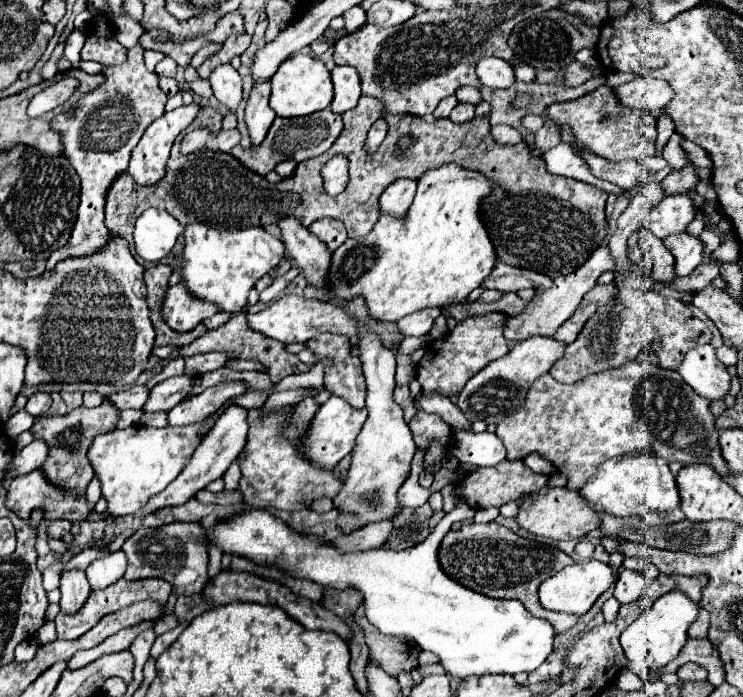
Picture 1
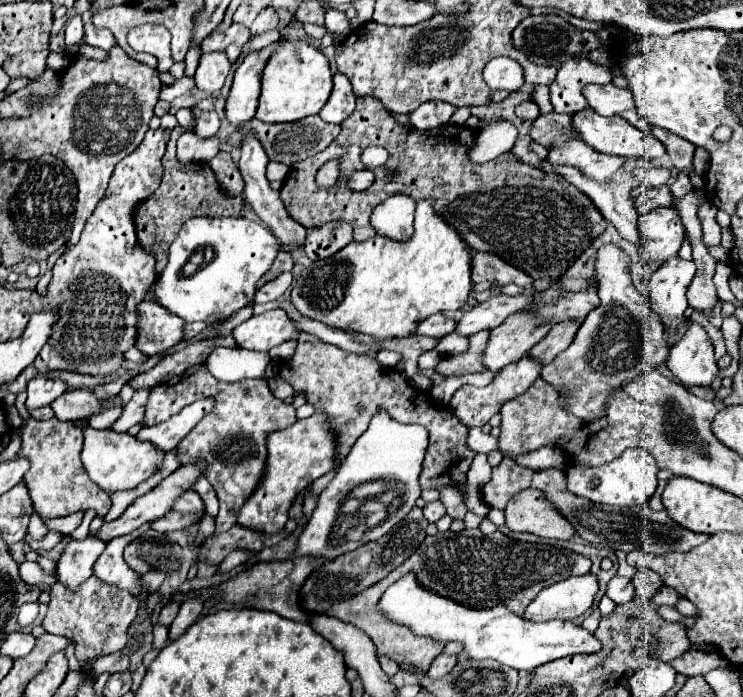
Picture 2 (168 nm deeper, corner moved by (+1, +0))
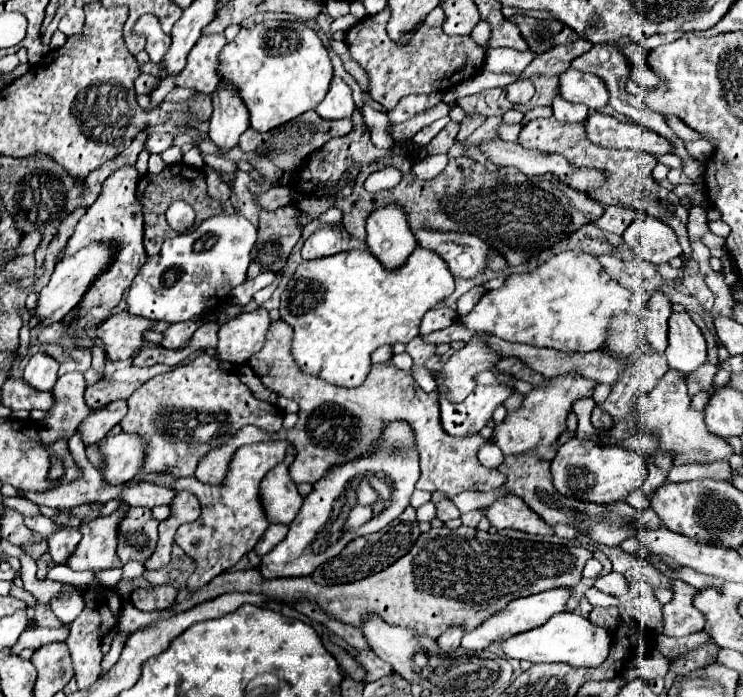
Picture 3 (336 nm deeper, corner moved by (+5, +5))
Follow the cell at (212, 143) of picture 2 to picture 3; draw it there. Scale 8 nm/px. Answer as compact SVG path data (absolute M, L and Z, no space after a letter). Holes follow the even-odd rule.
M158 132L148 134L148 138L144 142L144 150L148 150L150 154L160 154L170 146L172 146L172 136L170 134L158 134Z

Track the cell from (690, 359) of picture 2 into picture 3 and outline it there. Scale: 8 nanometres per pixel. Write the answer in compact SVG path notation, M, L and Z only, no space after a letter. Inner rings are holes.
M672 312L668 318L668 366L680 372L694 372L706 362L706 342L688 312Z

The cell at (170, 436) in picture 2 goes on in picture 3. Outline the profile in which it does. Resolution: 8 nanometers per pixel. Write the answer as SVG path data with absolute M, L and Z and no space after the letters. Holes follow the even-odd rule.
M108 434L96 446L100 454L104 454L106 464L102 470L102 480L110 486L132 480L144 462L144 446L136 434Z

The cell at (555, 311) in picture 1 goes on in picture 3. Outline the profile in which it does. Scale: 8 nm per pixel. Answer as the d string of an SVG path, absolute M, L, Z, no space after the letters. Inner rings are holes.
M474 338L462 350L454 352L448 362L434 374L434 378L438 380L438 390L444 390L448 400L462 402L476 386L474 374L492 370L496 362L498 356Z

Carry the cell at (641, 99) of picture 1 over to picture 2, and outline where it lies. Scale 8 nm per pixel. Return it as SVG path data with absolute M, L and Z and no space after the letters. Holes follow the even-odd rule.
M588 85L584 87L584 97L588 105L600 115L620 115L626 109L634 109L632 89L630 87L616 87L608 85Z

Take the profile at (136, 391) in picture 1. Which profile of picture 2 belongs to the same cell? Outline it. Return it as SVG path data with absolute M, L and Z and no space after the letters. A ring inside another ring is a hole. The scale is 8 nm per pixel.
M92 388L78 389L72 393L60 395L50 407L54 409L54 415L60 421L72 421L72 419L88 419L88 417L100 413L100 409L104 409L104 407L122 407L122 399L120 399L120 395L114 395L106 403L100 403L92 395Z

